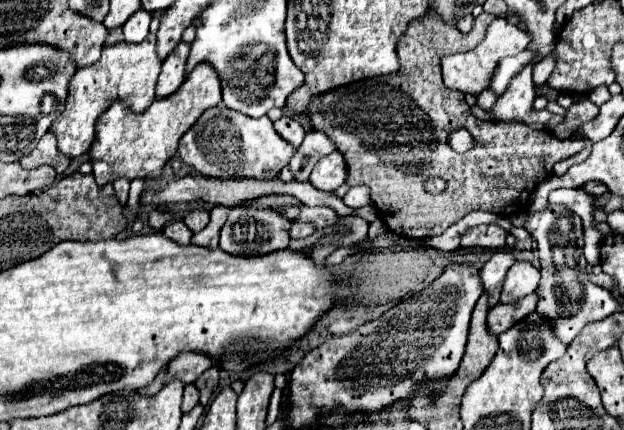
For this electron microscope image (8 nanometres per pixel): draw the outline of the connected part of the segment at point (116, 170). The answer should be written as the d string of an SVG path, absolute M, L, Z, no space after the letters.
M200 64L172 96L154 100L152 106L142 114L134 114L124 108L122 102L116 102L96 120L96 138L90 148L92 176L100 186L112 184L118 178L162 178L162 168L176 154L180 138L188 132L190 126L194 126L194 122L202 116L204 110L216 106L220 100L222 88L218 74L208 64Z

